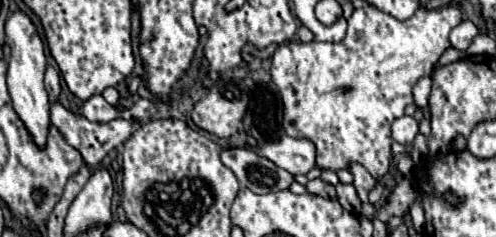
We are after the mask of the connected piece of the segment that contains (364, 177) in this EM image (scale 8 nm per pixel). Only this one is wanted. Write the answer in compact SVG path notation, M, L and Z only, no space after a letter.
M353 164L351 174L353 174L353 178L355 178L353 186L355 186L355 190L357 190L360 200L362 203L368 203L368 194L375 188L377 180L375 180L365 168L361 168L359 164Z

